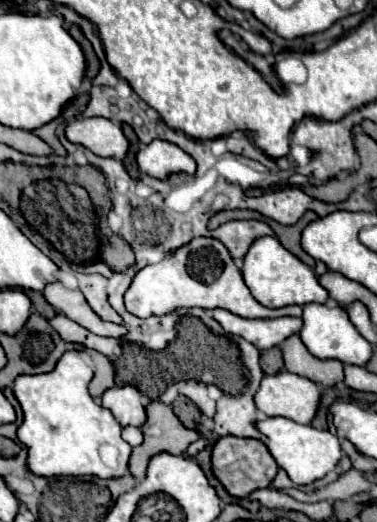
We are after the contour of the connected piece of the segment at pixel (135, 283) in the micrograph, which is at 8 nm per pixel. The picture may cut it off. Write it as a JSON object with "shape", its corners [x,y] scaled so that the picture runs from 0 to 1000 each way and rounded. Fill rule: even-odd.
{"shape":[[[520,454],[504,466],[456,481],[451,492],[424,504],[387,508],[350,534],[345,554],[329,565],[334,592],[361,607],[440,603],[472,588],[541,588],[541,592],[599,592],[631,607],[658,611],[727,611],[748,603],[801,607],[796,584],[764,584],[743,592],[711,592],[690,584],[658,557],[642,519],[626,511],[621,496],[605,489],[594,466],[568,454]]]}

